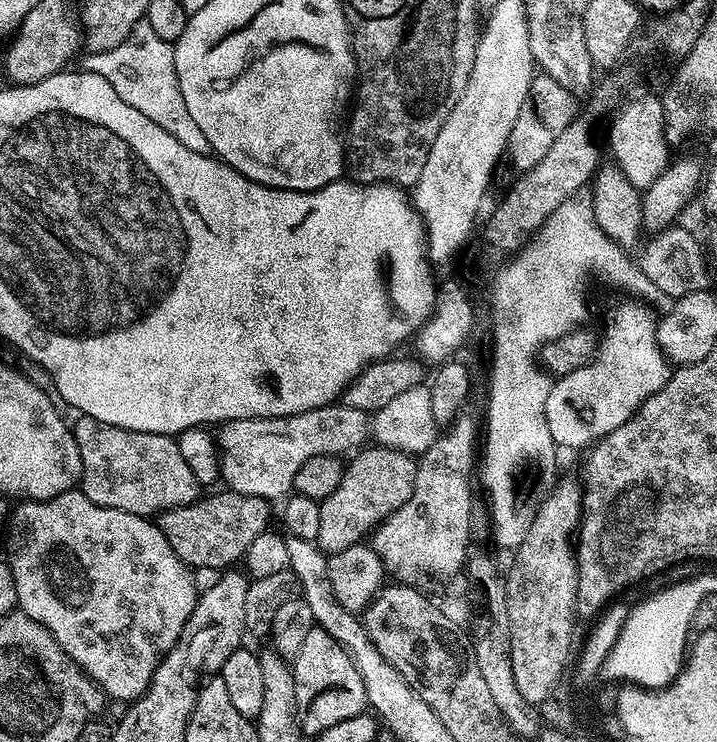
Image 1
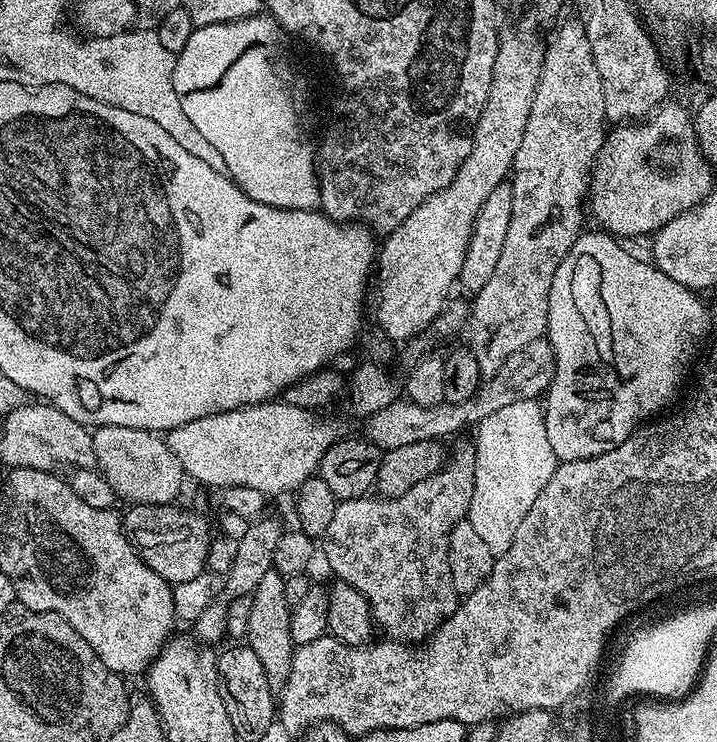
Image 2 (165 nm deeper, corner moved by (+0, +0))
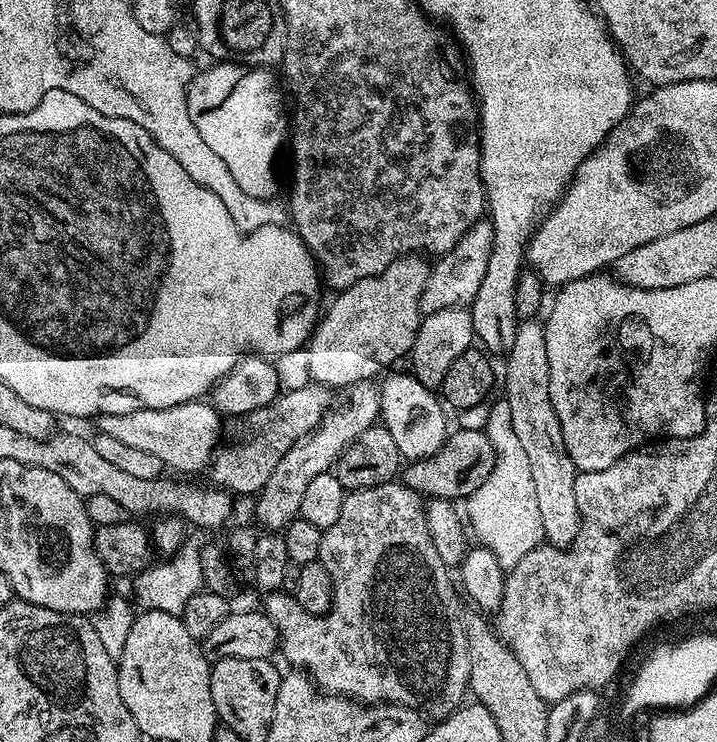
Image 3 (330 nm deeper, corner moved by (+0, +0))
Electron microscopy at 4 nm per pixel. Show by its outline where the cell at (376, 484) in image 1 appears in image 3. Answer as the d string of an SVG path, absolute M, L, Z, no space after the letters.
M479 427L460 428L456 432L455 429L437 453L403 465L402 483L424 498L460 502L472 496L478 486L482 486L490 470L494 470L495 461L496 451L494 446L490 446L490 438L483 430Z

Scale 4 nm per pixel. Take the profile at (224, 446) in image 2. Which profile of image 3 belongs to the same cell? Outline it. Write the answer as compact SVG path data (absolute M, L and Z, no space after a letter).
M192 400L189 404L179 404L169 408L143 408L130 414L106 414L105 416L97 415L95 431L106 438L118 438L125 446L131 446L137 450L143 450L149 454L155 454L165 469L173 468L176 472L200 472L211 465L217 451L216 435L220 432L220 423L222 417L211 403Z

